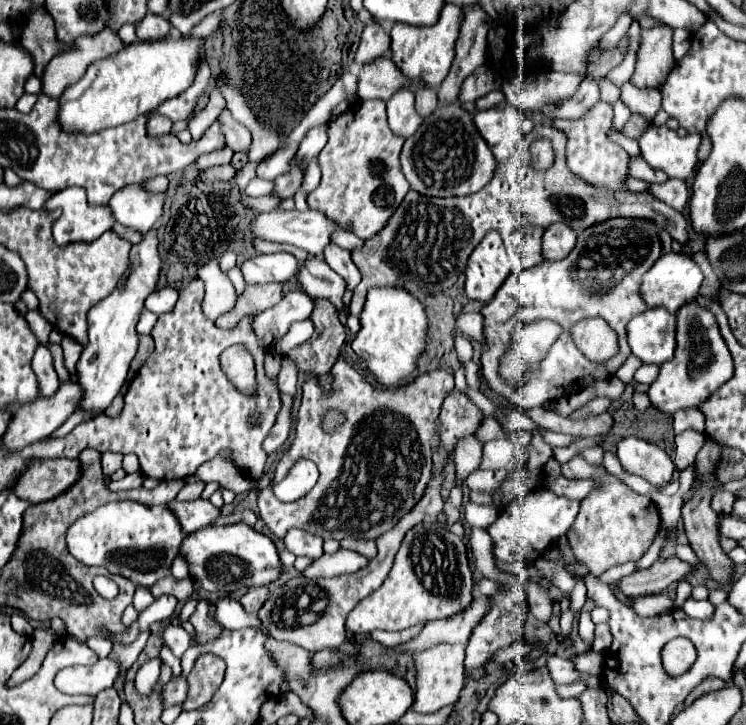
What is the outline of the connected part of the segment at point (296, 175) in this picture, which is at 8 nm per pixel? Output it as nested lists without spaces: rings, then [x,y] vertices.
[[[295,158],[293,160],[293,172],[289,174],[283,174],[279,178],[275,178],[275,188],[273,188],[273,194],[279,198],[279,200],[287,200],[287,198],[293,198],[295,192],[299,190],[299,186],[303,184],[303,170],[299,168],[299,160]]]

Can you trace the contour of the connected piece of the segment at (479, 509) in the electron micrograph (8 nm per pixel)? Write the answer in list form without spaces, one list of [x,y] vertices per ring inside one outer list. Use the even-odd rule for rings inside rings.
[[[469,502],[464,508],[465,520],[473,527],[488,528],[499,516],[495,505],[483,506]]]

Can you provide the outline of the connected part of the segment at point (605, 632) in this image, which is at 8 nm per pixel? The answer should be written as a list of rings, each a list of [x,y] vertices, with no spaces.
[[[597,624],[595,626],[595,642],[593,642],[593,650],[597,652],[605,652],[611,646],[611,634],[609,634],[609,626],[607,624]]]

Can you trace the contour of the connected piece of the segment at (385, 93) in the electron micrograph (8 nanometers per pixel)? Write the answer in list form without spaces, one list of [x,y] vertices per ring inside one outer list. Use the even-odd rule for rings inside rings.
[[[377,58],[375,62],[369,62],[367,66],[359,68],[357,76],[357,94],[361,100],[369,98],[381,98],[389,100],[391,94],[399,88],[419,88],[421,84],[409,82],[401,70],[391,62],[391,58]]]

